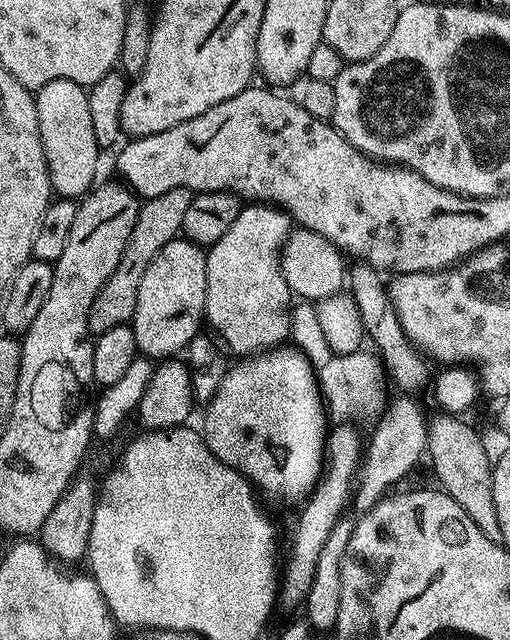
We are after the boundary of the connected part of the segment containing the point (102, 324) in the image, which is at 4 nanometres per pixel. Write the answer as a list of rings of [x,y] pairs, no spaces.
[[[189,188],[166,190],[166,194],[158,194],[158,198],[144,200],[140,213],[134,222],[134,230],[126,242],[126,250],[110,278],[102,286],[98,298],[94,298],[94,306],[90,310],[88,327],[99,334],[119,324],[128,324],[134,314],[134,306],[138,302],[138,285],[142,282],[142,274],[146,274],[146,266],[158,258],[158,250],[166,246],[166,242],[177,239],[181,235],[186,218],[186,210],[190,210],[190,202],[194,193]]]

